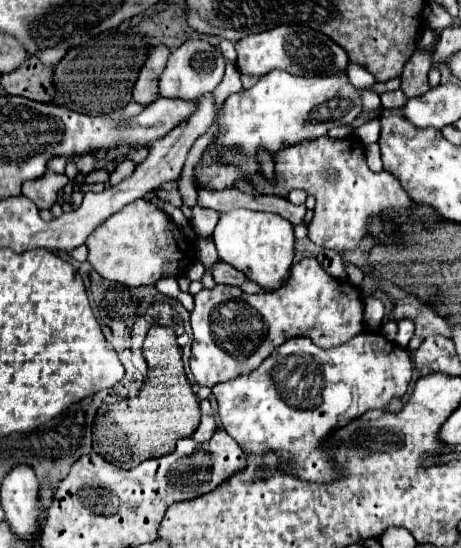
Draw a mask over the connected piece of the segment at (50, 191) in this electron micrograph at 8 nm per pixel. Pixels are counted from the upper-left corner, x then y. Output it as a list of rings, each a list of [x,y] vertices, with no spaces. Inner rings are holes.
[[[46,171],[42,177],[34,179],[34,181],[26,181],[22,185],[22,195],[28,197],[32,203],[36,203],[38,209],[50,209],[54,205],[54,201],[58,199],[58,191],[68,183],[66,175],[54,173],[54,171]]]

